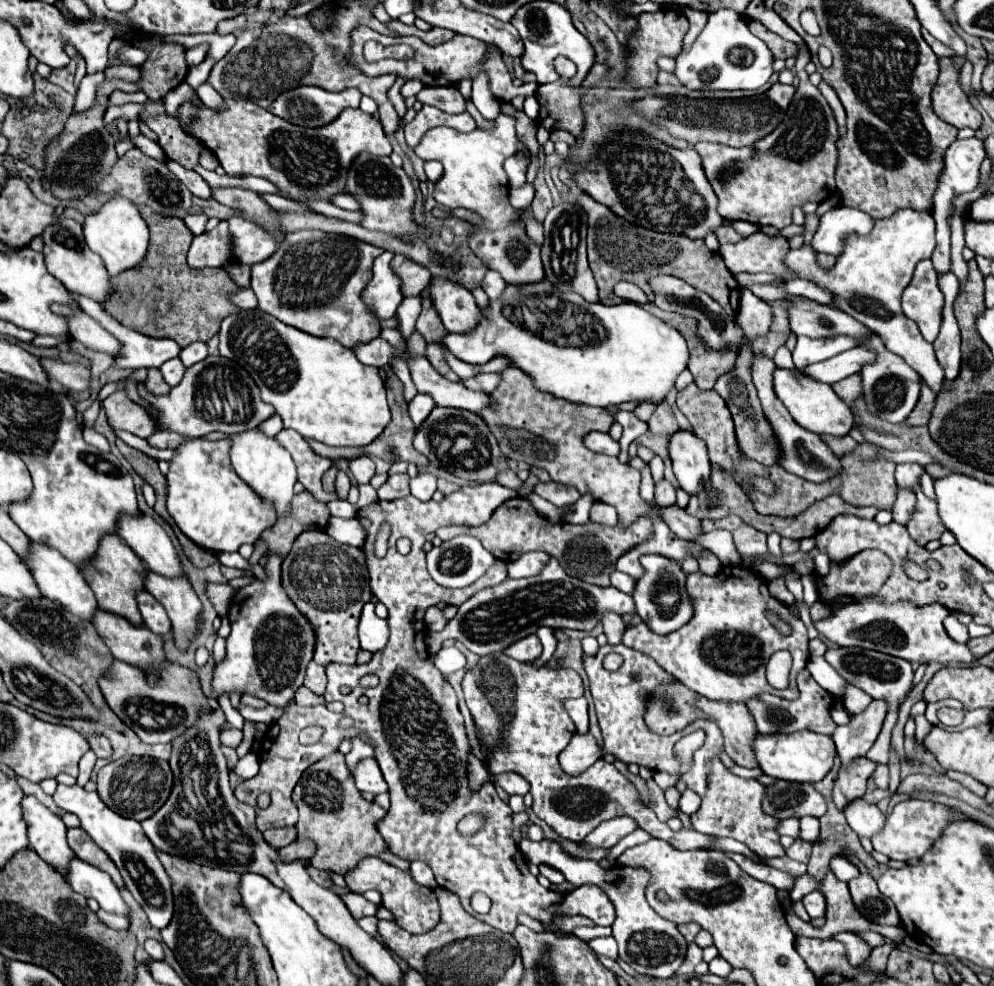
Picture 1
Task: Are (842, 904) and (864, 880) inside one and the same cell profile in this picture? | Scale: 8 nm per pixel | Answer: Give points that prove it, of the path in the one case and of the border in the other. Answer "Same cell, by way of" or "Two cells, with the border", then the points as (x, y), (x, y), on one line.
Two cells, with the border (848, 883), (855, 906), (859, 909), (859, 912), (863, 913), (863, 916), (877, 924), (901, 925)

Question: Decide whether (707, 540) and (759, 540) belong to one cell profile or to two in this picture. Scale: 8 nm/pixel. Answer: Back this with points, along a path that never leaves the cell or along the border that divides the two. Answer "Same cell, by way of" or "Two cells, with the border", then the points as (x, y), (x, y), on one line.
Two cells, with the border (702, 533), (709, 533), (718, 529), (731, 532), (733, 534), (733, 542), (735, 542), (735, 546), (742, 557), (740, 565)

